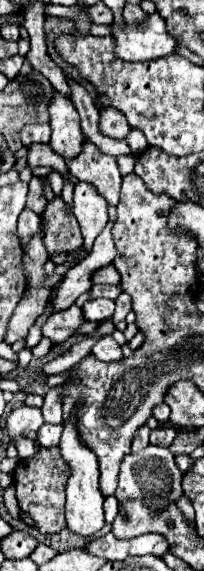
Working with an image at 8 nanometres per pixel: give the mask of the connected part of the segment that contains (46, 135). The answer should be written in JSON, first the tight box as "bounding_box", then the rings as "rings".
{"bounding_box":[20,124,50,146],"rings":[[[30,124],[30,126],[22,128],[20,138],[22,138],[24,146],[30,146],[34,142],[48,144],[50,142],[50,124]]]}

